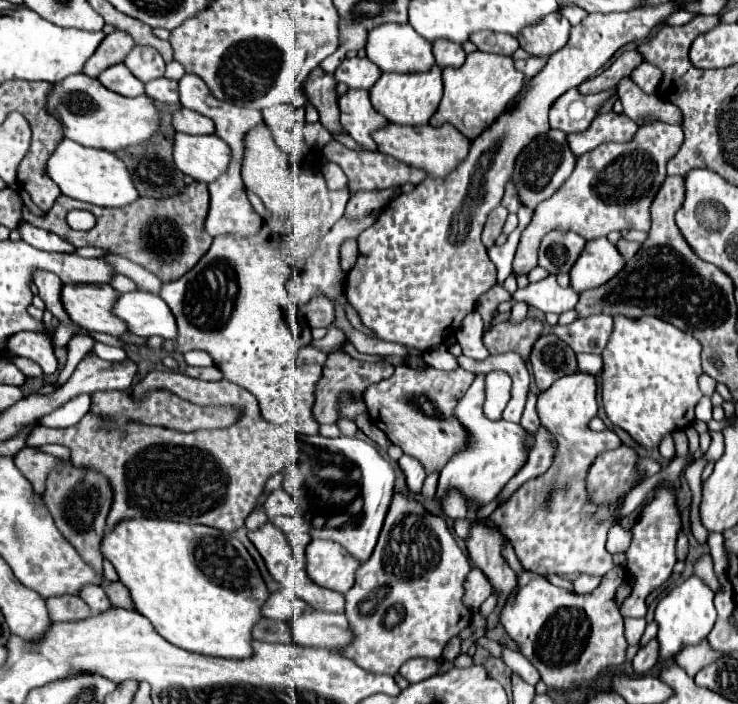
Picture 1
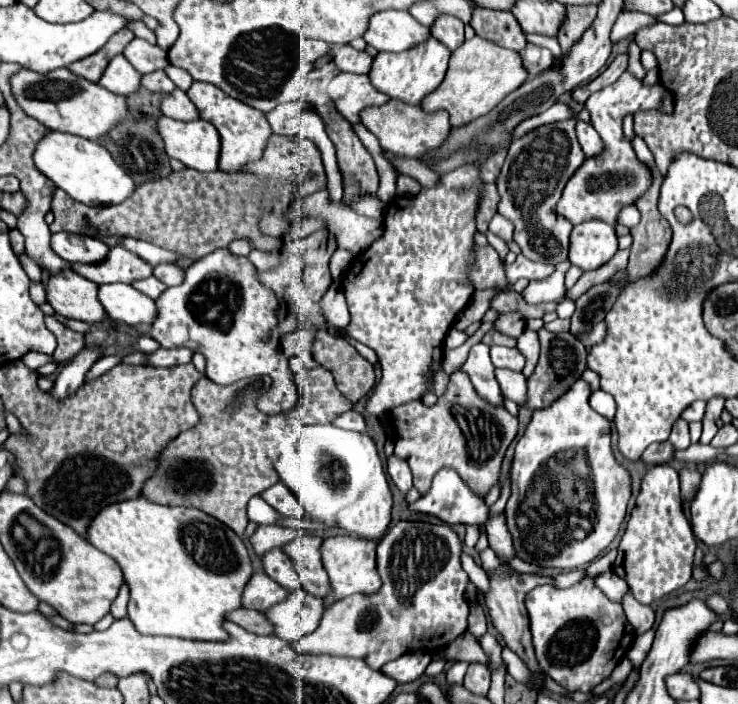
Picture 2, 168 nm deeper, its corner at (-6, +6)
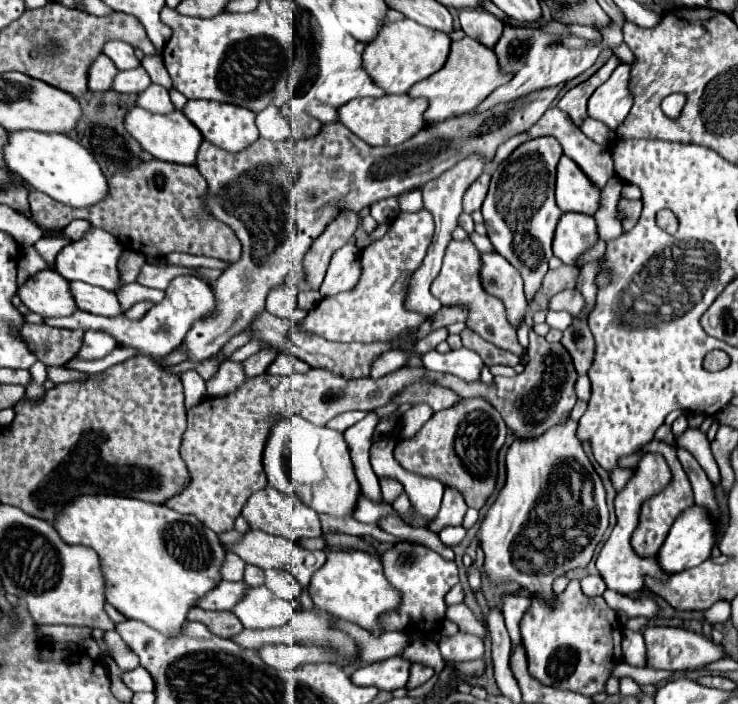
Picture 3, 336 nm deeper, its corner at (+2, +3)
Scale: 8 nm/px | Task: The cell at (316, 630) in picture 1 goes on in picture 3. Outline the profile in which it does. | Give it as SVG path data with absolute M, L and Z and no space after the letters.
M246 588L244 598L230 612L238 616L244 628L276 628L284 626L298 610L298 600L288 602L274 596L268 588Z

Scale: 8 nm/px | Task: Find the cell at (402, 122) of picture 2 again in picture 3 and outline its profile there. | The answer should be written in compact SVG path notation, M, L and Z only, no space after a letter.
M384 94L376 100L350 100L348 104L344 104L344 108L338 108L338 120L370 146L398 146L424 128L422 114L426 108L428 100L424 98L408 98L406 94Z

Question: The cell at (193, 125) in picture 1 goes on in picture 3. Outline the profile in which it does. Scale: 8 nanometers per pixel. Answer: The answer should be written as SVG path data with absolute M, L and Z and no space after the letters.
M150 84L144 92L140 92L136 104L140 104L142 108L146 108L150 112L158 112L158 114L166 114L166 112L174 110L168 90L158 84Z

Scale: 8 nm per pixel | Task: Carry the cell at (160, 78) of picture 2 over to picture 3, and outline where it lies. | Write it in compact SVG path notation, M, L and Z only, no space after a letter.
M140 66L134 70L126 70L126 72L118 72L114 82L112 82L112 90L116 92L142 92L144 88L148 88L152 84L148 72Z

